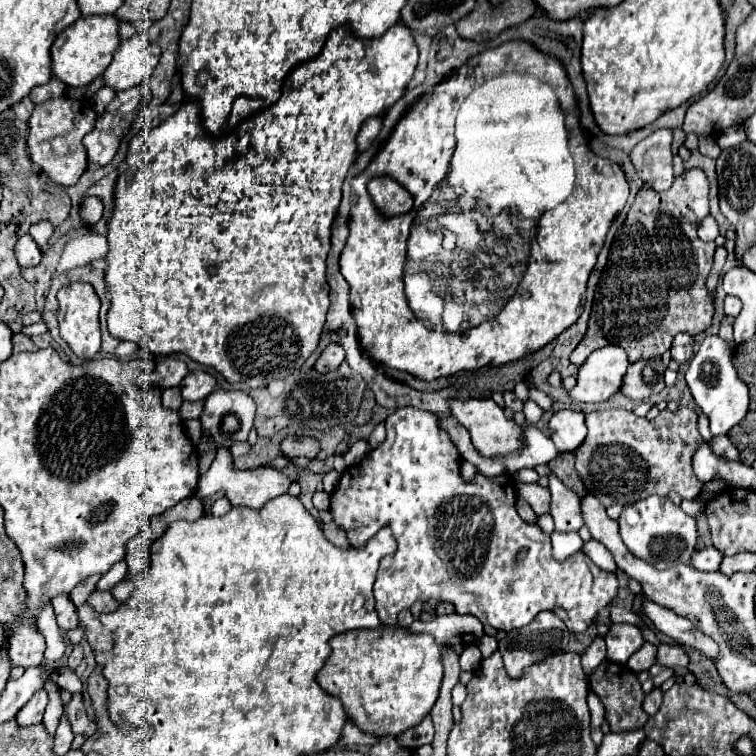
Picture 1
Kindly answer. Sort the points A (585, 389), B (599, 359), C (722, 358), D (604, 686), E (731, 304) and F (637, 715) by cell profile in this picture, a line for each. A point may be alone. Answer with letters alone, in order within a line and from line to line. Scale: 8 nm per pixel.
A B
C
D F
E

